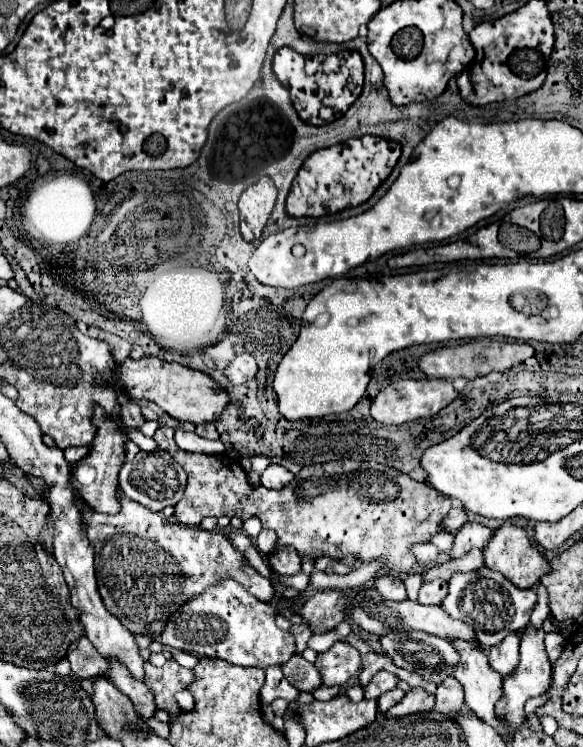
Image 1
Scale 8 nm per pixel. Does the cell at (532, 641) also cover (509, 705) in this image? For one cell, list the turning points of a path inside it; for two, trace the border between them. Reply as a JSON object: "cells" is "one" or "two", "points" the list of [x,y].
{"cells":"one","points":[[529,680]]}

